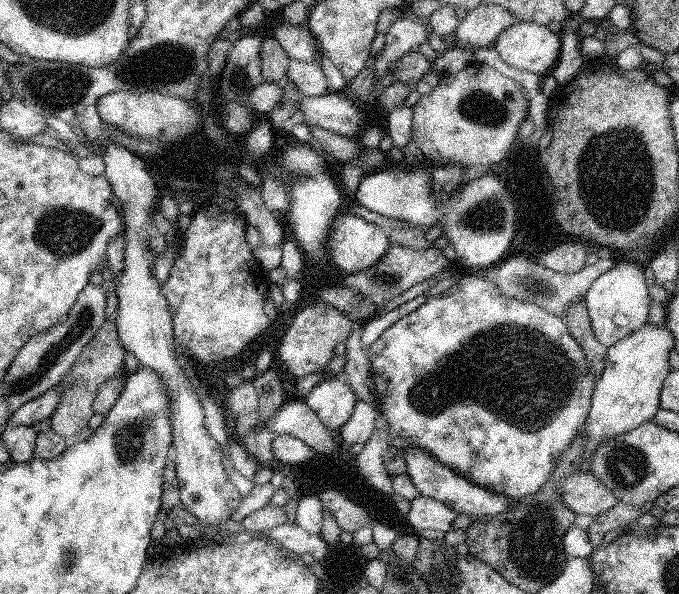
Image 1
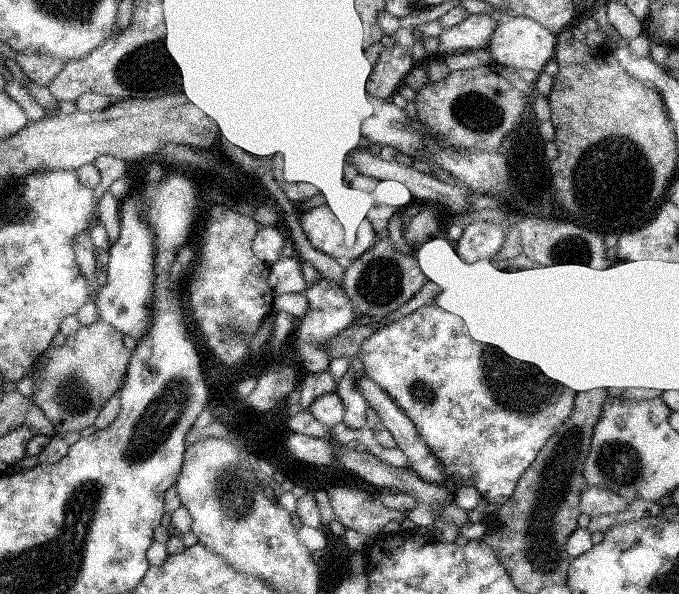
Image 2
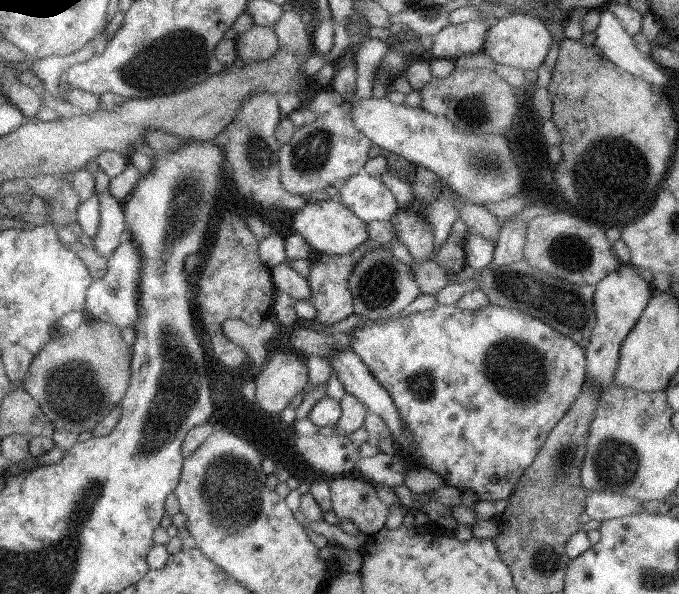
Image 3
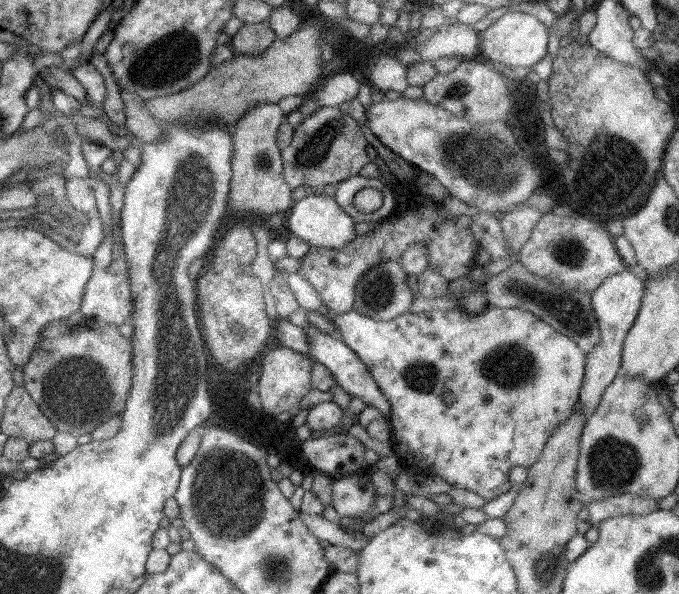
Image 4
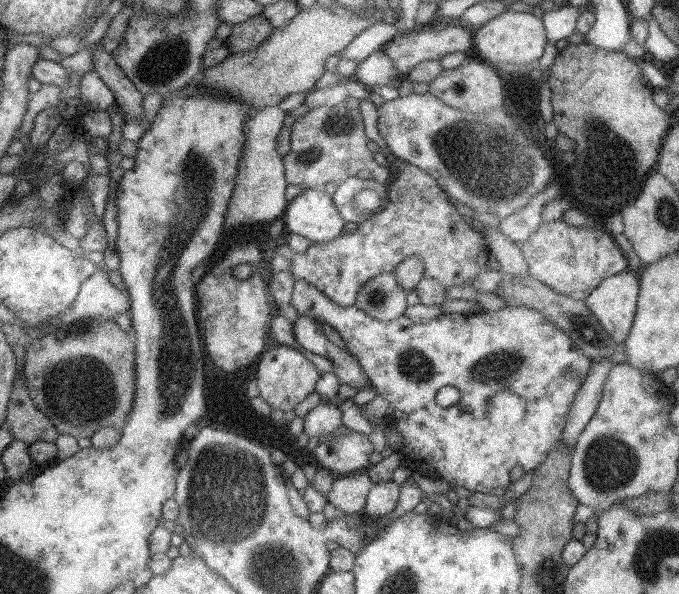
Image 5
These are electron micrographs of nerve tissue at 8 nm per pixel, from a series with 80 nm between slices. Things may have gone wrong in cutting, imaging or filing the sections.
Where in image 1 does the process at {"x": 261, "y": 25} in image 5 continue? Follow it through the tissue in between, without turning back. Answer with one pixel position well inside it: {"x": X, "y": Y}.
{"x": 276, "y": 62}

